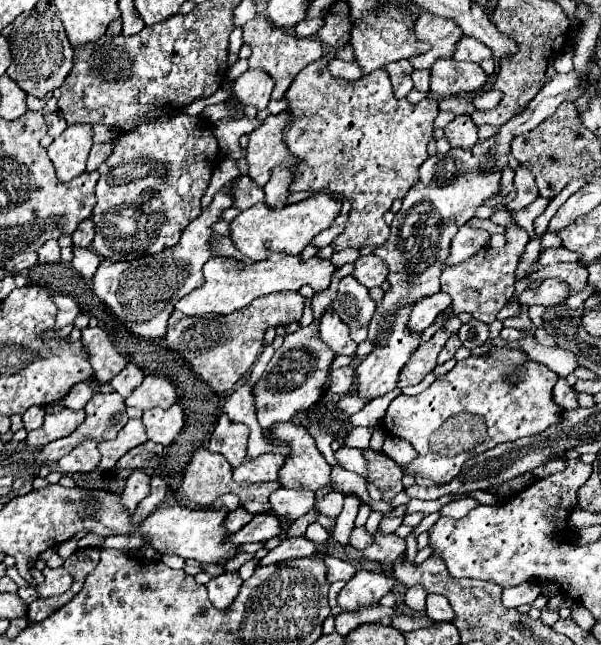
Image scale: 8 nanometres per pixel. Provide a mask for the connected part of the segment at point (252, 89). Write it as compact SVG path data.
M249 69L245 71L233 87L233 97L241 105L253 105L255 109L265 109L269 105L273 91L273 81L263 73L261 69Z

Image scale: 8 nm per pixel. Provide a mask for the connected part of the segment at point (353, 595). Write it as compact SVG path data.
M359 571L343 591L339 593L339 607L343 611L353 611L373 601L379 601L391 591L395 579L383 571Z

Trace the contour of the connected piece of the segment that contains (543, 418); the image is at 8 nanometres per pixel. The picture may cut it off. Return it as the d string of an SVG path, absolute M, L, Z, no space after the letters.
M495 347L491 349L491 355L487 359L471 355L463 361L457 361L457 365L445 377L437 379L429 389L425 389L417 397L399 395L397 399L393 399L383 419L383 425L387 433L407 439L417 451L417 459L405 465L403 471L411 469L438 484L449 483L459 475L463 463L471 455L483 453L499 443L515 441L529 435L539 435L547 427L555 425L557 421L563 421L563 407L559 407L553 401L553 385L557 379L559 375L555 371L551 371L549 367L537 361L531 361L527 353Z

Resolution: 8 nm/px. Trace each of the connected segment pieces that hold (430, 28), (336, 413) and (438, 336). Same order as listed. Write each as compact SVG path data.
M425 11L417 17L415 35L419 41L429 41L431 51L409 59L409 63L415 69L427 69L437 59L451 59L453 57L455 45L457 45L457 41L461 41L463 31L455 25L455 21L451 21L447 17L437 17L437 15Z
M325 393L321 397L321 401L317 401L311 409L305 409L301 413L297 413L291 421L295 421L295 425L301 425L301 427L309 427L311 425L311 419L319 419L321 421L321 427L333 435L333 439L337 441L343 441L347 437L347 433L353 429L353 425L343 417L343 413L337 409L335 401L339 397L337 395L331 395L331 393Z
M437 331L427 343L423 343L419 349L415 349L415 353L409 357L409 361L405 363L405 367L401 369L399 375L399 389L407 387L407 385L417 385L423 381L423 377L427 373L431 373L437 365L437 355L439 351L445 347L447 339L451 337L449 331Z

